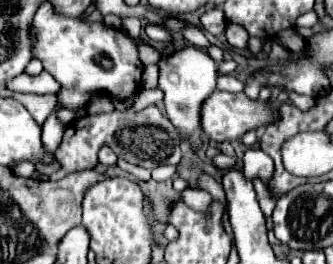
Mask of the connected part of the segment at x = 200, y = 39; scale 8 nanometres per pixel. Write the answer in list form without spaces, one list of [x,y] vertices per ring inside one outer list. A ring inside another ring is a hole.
[[[187,22],[187,25],[182,30],[182,34],[186,40],[188,40],[192,45],[198,48],[207,48],[210,46],[204,32],[199,29],[196,25]]]

